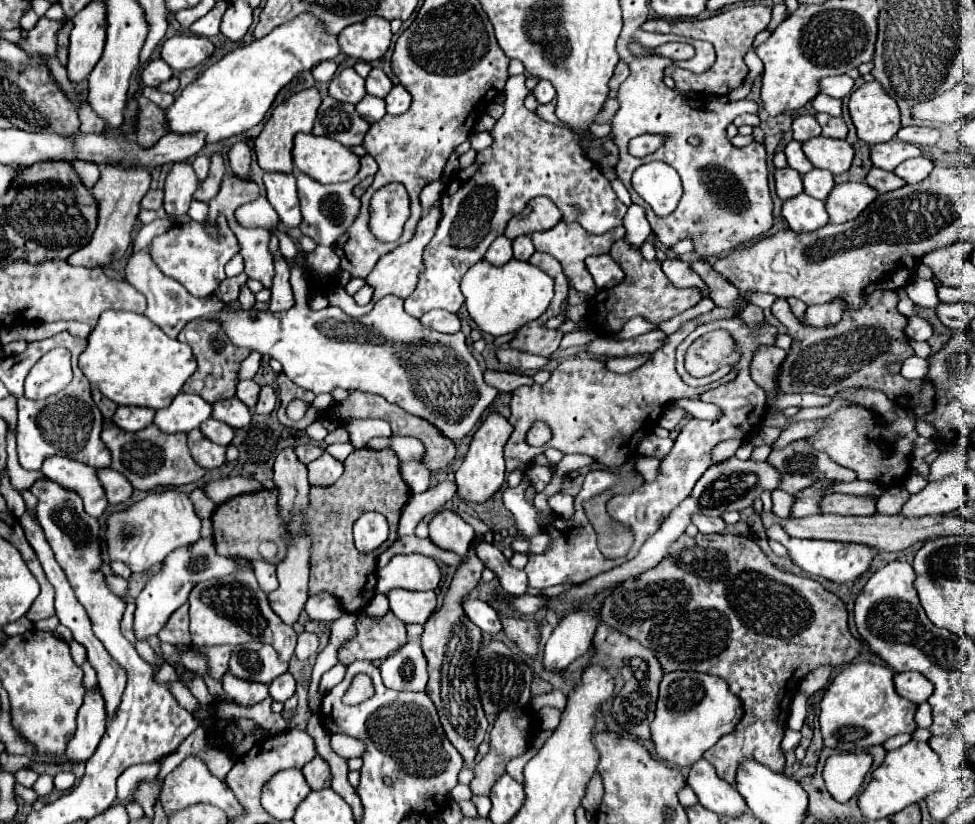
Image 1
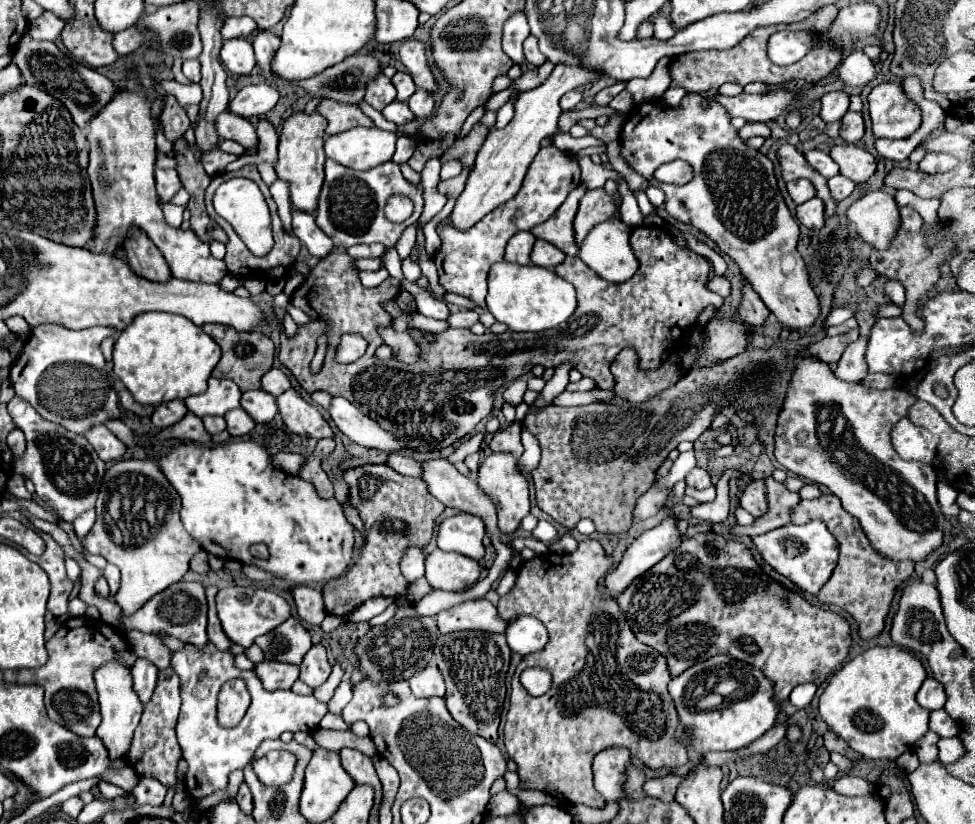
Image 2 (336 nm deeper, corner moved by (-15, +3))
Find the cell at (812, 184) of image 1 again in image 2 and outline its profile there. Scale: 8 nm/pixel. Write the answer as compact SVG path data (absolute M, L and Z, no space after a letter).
M838 174L838 176L834 176L834 178L830 178L828 180L828 188L830 188L830 194L832 194L832 198L834 200L844 200L846 196L850 196L852 194L852 190L854 190L854 182L852 180L848 180L848 178L844 178L842 174Z

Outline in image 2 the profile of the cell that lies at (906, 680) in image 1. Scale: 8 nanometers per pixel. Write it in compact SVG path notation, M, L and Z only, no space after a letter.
M926 678L922 688L918 690L918 696L916 700L926 708L926 710L938 710L938 708L944 708L946 704L946 692L942 688L942 684L934 678Z

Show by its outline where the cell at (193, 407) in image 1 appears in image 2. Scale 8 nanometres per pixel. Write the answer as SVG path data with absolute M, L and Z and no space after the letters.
M208 378L208 390L204 394L188 396L188 400L184 400L184 404L198 418L224 416L226 412L240 406L240 396L242 396L242 392L238 390L238 386L232 380Z

